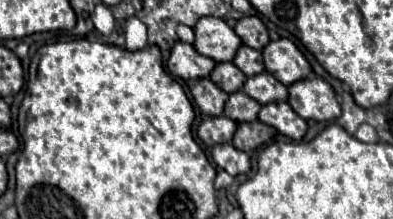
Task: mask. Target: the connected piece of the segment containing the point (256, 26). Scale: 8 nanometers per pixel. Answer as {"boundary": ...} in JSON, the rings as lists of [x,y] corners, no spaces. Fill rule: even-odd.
{"boundary":[[[259,17],[239,19],[237,25],[235,25],[235,33],[241,37],[241,41],[247,47],[253,47],[253,49],[259,49],[259,51],[269,43],[267,27],[263,25],[263,21]]]}

